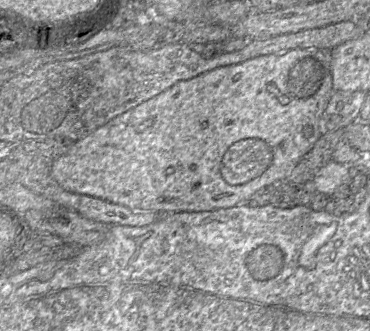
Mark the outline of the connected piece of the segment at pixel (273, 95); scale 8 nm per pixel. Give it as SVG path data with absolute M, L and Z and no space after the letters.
M295 48L283 53L257 56L238 64L217 67L191 79L175 83L160 94L114 117L89 135L75 141L66 154L52 160L51 176L69 192L100 198L133 210L149 210L158 214L209 211L246 204L246 201L258 190L288 181L297 164L313 149L322 136L319 120L333 91L331 49Z

